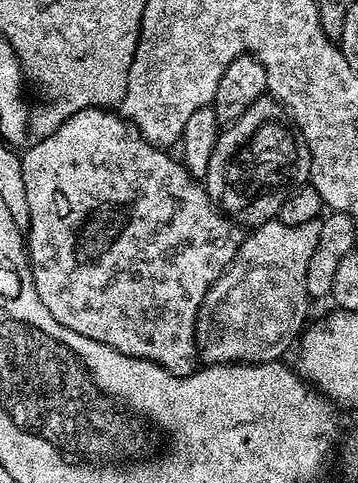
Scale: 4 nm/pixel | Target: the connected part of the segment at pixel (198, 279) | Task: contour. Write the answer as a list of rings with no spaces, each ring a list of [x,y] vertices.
[[[104,108],[80,110],[74,116],[69,116],[55,132],[33,142],[35,144],[27,152],[21,153],[24,190],[28,190],[30,215],[28,270],[34,279],[36,294],[40,294],[40,302],[48,306],[48,314],[52,314],[60,326],[68,326],[68,330],[76,330],[76,334],[84,334],[84,338],[92,338],[104,346],[112,346],[112,350],[132,360],[151,360],[172,374],[191,376],[200,364],[198,343],[194,340],[198,311],[210,286],[216,283],[223,270],[236,258],[244,239],[243,229],[210,199],[205,187],[182,165],[181,159],[174,157],[173,160],[167,149],[149,144],[129,120],[113,111]]]

